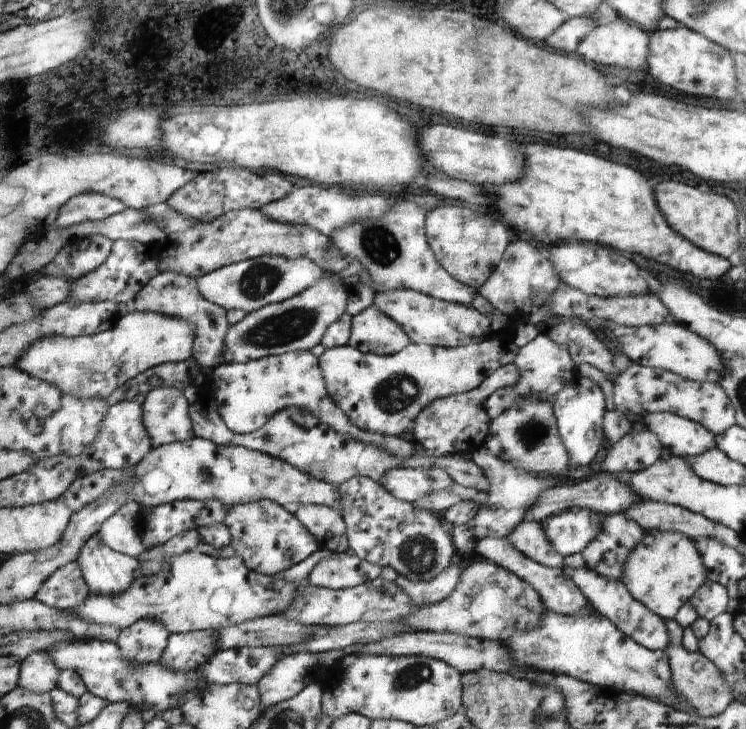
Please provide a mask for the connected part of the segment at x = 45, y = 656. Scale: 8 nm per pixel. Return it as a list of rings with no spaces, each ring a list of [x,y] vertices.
[[[38,651],[22,663],[19,686],[35,693],[51,693],[57,687],[59,672],[50,652]]]

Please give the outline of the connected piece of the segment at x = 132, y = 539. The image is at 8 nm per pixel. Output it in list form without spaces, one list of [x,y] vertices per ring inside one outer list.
[[[126,501],[117,512],[110,515],[98,529],[97,537],[108,548],[116,552],[139,558],[146,550],[143,545],[139,516],[142,506],[134,501]]]

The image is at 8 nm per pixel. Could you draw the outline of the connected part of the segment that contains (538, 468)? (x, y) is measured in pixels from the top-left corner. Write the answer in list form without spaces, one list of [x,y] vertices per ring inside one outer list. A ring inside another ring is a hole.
[[[534,397],[518,398],[516,405],[492,420],[484,446],[492,456],[525,468],[537,475],[549,475],[560,479],[569,472],[569,451],[557,431],[557,419],[552,403],[538,401]]]

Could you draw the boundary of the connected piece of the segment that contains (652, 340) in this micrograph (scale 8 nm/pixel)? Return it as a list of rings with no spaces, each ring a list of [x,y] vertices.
[[[675,321],[658,326],[644,325],[638,328],[615,325],[610,322],[607,324],[614,336],[618,338],[622,354],[626,354],[631,362],[645,367],[658,367],[696,382],[719,383],[728,374],[726,362],[723,362],[722,354],[718,352],[713,343],[682,324],[676,324]]]

